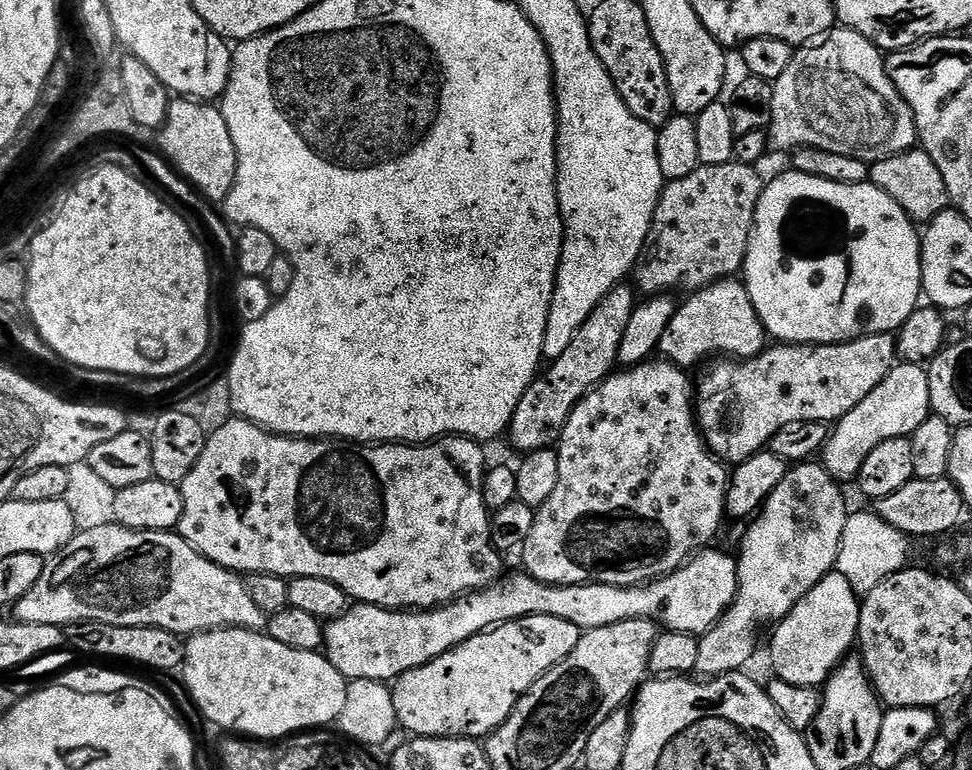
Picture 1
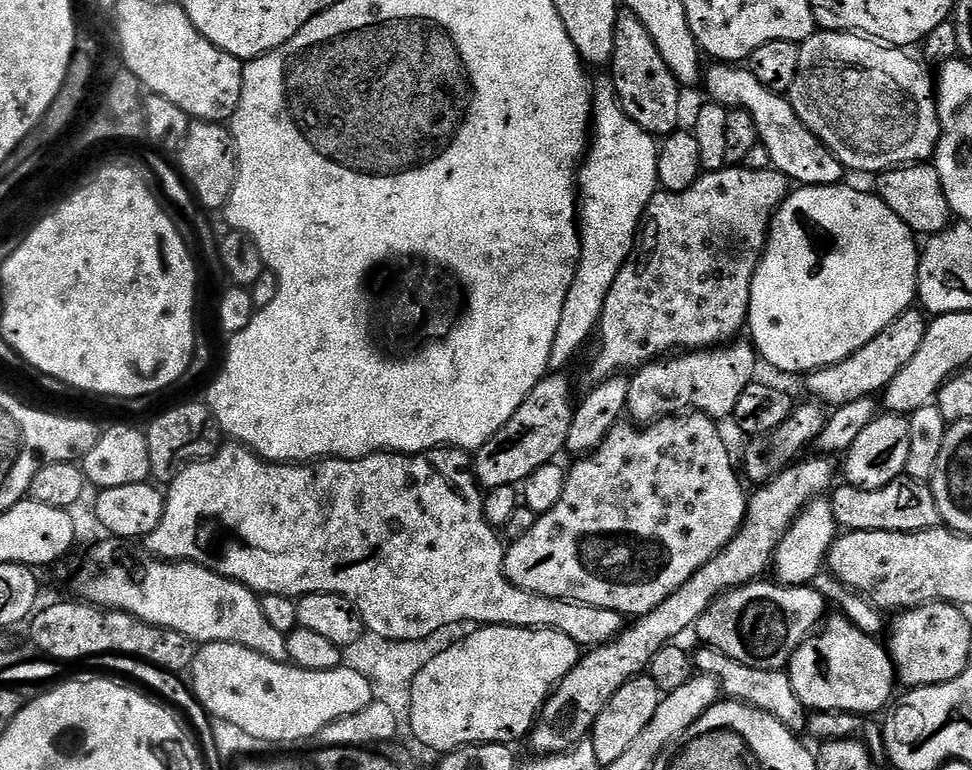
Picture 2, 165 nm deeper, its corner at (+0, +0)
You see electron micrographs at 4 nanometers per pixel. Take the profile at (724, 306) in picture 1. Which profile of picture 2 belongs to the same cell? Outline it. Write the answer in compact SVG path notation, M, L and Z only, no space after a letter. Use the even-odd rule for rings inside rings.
M744 338L707 350L688 350L683 354L657 358L631 373L627 419L643 426L667 416L701 412L711 420L724 422L727 416L729 419L735 413L742 390L757 379L756 360L758 364L755 347Z

